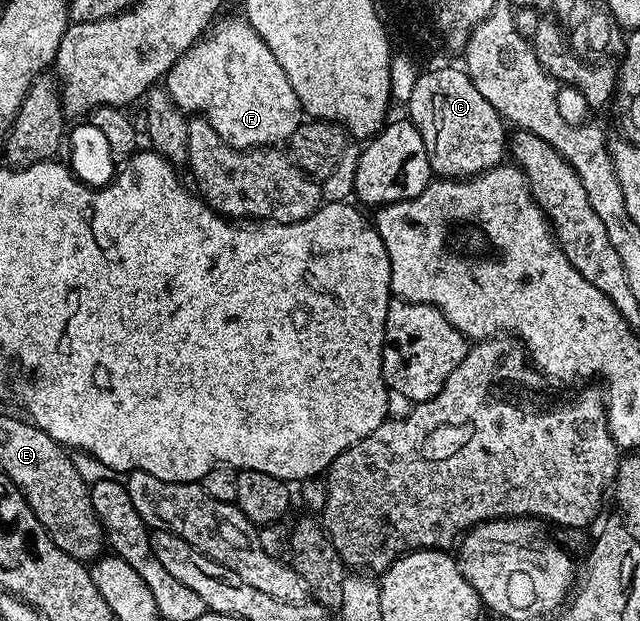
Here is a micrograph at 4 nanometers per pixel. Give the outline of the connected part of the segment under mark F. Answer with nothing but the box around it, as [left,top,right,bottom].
[164,17,304,149]

